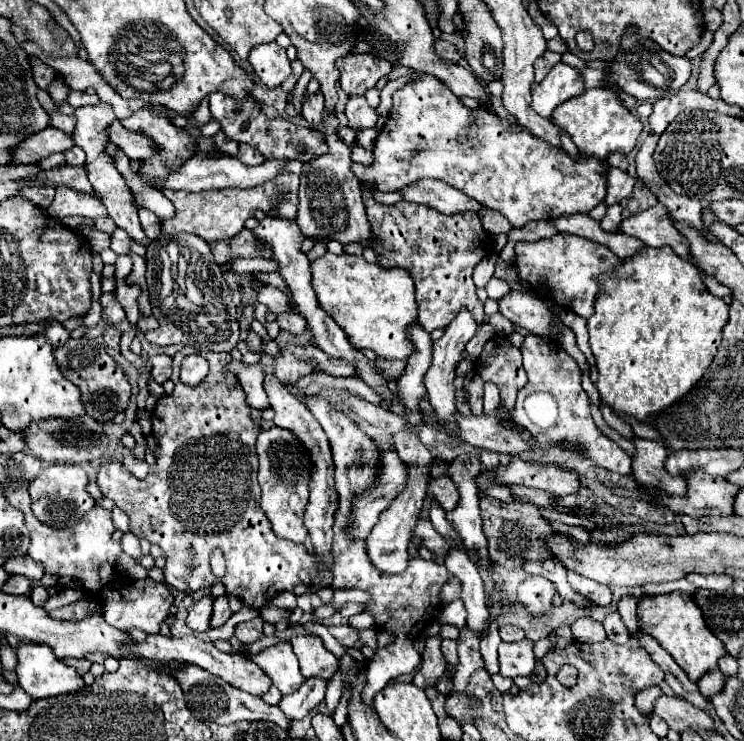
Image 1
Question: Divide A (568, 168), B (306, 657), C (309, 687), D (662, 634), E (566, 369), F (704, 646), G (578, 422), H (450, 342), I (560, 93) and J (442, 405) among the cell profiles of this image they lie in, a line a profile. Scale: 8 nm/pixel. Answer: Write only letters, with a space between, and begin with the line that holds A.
A
B
C
D F
E G
H J
I

